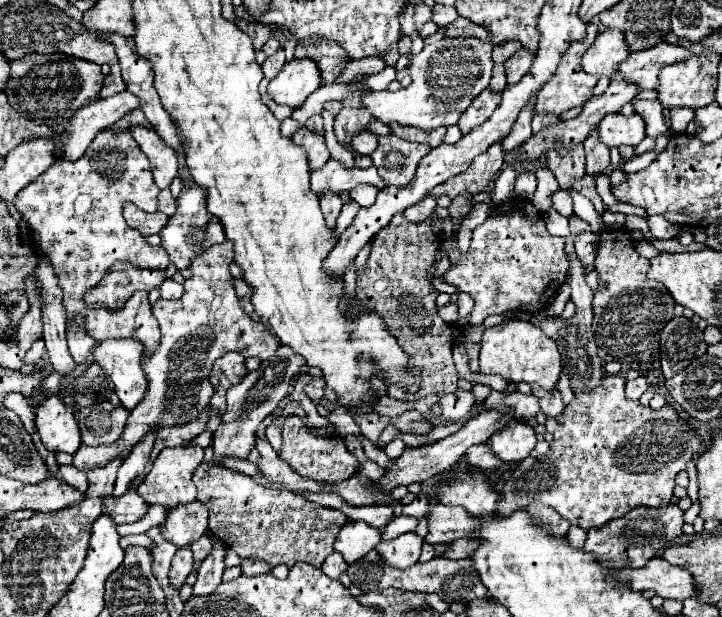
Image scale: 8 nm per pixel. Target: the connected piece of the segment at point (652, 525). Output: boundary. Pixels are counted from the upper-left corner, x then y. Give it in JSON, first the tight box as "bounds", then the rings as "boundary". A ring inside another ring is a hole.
{"bounds":[583,504,683,568],"boundary":[[[677,504],[665,508],[635,508],[623,516],[623,520],[611,520],[607,528],[589,530],[583,550],[597,554],[599,562],[609,568],[643,568],[659,550],[671,548],[675,538],[683,536],[683,524],[683,510]]]}

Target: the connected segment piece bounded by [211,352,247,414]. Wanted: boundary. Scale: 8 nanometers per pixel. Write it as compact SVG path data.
M227 352L223 358L215 362L211 372L211 384L215 388L211 406L217 408L219 414L223 414L223 408L225 408L225 392L231 386L239 384L239 380L243 380L245 374L247 374L245 358L239 352Z

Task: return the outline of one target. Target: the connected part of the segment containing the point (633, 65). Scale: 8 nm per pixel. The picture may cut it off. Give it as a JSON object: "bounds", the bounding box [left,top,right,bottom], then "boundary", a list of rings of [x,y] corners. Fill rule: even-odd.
{"bounds":[619,42,691,88],"boundary":[[[659,42],[653,48],[631,54],[619,66],[619,74],[635,80],[641,88],[657,88],[659,86],[659,70],[667,64],[673,64],[673,62],[687,58],[689,54],[691,52],[681,46]]]}

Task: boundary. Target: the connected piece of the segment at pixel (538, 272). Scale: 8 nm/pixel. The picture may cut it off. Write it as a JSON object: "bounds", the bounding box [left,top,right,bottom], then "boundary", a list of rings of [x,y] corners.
{"bounds":[443,198,569,326],"boundary":[[[517,198],[493,206],[491,212],[493,214],[475,228],[467,254],[461,254],[459,262],[443,274],[447,284],[453,284],[459,292],[467,292],[475,300],[467,316],[469,326],[479,326],[487,316],[511,310],[541,312],[559,292],[569,268],[565,238],[547,232],[543,216],[531,202]]]}

